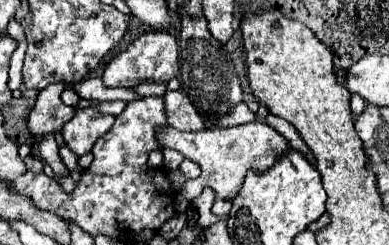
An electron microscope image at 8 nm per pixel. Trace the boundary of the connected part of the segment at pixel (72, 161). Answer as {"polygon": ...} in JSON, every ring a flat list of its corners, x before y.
{"polygon":[[60,147,60,155,62,155,62,159,64,159,64,163,66,163,68,169,74,169,74,171,78,171,78,173,84,173,84,171,86,171,84,167,78,165,78,157,76,157,68,147]]}

